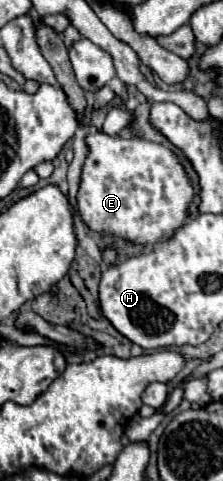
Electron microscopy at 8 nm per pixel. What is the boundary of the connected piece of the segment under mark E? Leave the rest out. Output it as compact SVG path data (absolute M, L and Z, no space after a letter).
M83 126L85 140L89 144L89 156L81 176L81 188L77 194L79 212L91 230L107 232L111 236L123 236L137 244L153 244L165 232L173 234L177 228L185 224L187 206L193 198L195 190L187 180L185 170L171 150L161 144L145 142L145 140L123 140L119 136L109 136L105 132L97 132L95 128Z

